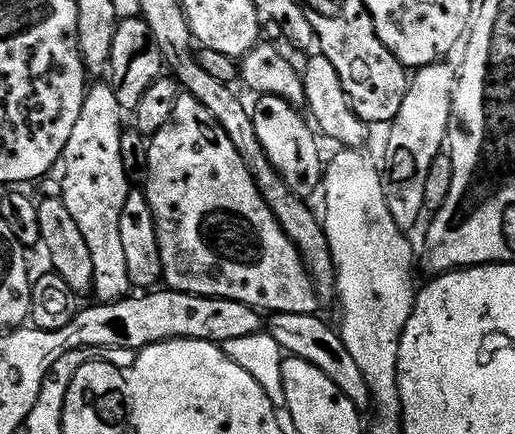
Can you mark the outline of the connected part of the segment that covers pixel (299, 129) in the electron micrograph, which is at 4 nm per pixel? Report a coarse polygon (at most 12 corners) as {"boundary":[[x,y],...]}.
{"boundary":[[277,95],[250,107],[270,165],[296,195],[317,194],[320,147]]}

